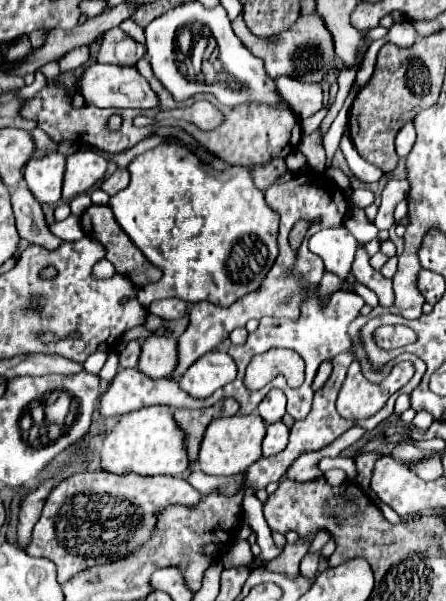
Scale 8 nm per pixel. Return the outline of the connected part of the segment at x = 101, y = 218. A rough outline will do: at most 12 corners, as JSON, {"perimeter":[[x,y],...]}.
{"perimeter":[[92,205],[80,223],[106,247],[106,259],[136,287],[162,271],[142,255],[108,205]]}

